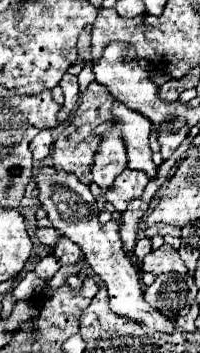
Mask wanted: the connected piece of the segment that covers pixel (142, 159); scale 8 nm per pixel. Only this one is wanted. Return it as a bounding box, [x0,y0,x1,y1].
[113,101,157,179]

